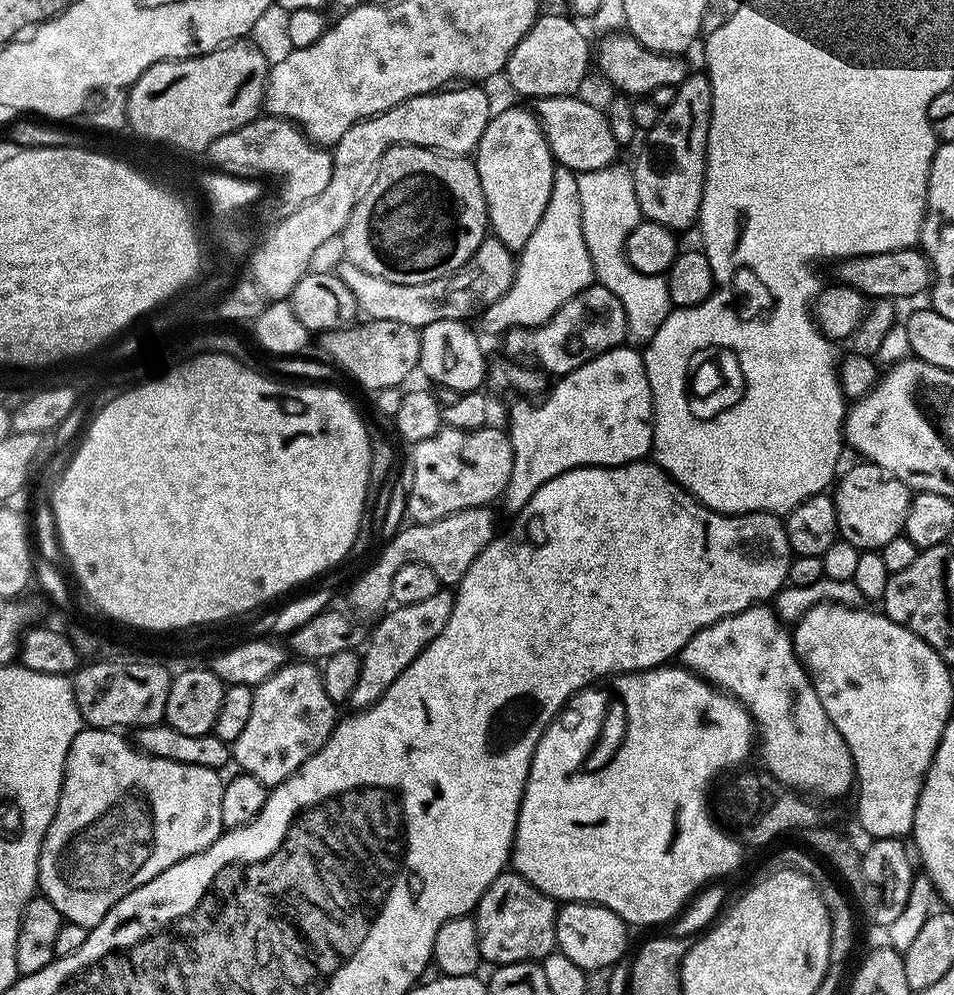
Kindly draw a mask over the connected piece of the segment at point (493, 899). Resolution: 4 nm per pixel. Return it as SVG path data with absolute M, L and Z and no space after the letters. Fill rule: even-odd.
M514 870L501 872L482 894L474 909L481 957L489 965L513 964L530 960L543 961L556 948L557 901L539 892Z

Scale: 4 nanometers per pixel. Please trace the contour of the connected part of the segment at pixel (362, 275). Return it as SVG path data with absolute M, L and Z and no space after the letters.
M489 234L458 271L434 278L434 282L386 282L386 278L378 278L378 274L366 274L366 270L358 270L358 266L347 262L335 265L334 271L342 278L342 282L346 282L346 286L350 286L357 309L367 319L406 322L406 326L422 330L430 326L430 322L439 320L467 321L498 302L498 298L505 296L514 282L517 263L514 253L496 236Z

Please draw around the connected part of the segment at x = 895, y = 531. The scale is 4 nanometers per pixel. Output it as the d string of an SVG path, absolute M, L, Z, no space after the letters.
M859 462L839 477L834 499L842 539L861 550L879 550L890 538L901 535L908 513L910 489L898 478L889 476L877 464Z

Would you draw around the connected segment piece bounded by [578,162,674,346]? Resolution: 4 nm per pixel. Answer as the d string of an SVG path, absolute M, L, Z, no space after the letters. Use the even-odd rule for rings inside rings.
M613 162L602 170L579 173L578 202L582 202L582 238L590 254L595 283L610 290L610 294L614 294L614 298L622 302L628 323L627 343L632 346L647 346L654 334L658 334L662 322L666 322L674 305L667 279L634 270L624 253L626 238L630 238L642 219L632 168L623 168L620 162Z

